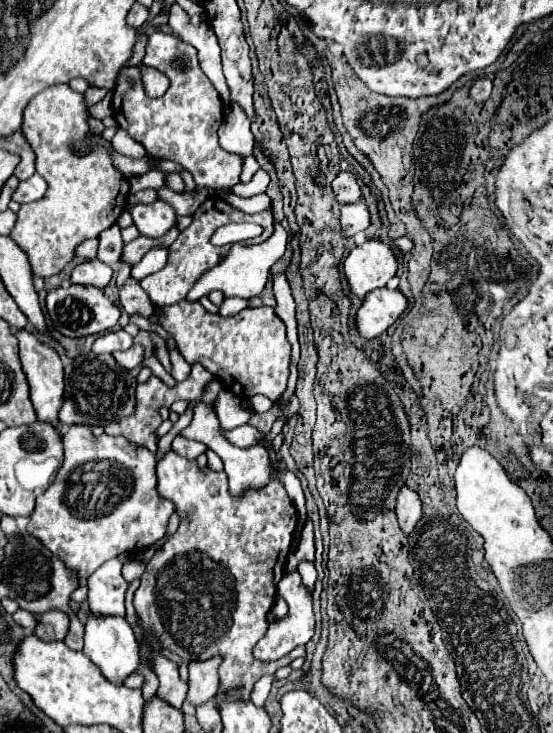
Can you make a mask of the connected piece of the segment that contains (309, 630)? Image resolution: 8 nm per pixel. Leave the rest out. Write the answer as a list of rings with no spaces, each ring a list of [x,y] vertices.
[[[297,570],[288,573],[279,581],[277,585],[277,593],[279,597],[283,597],[289,605],[289,613],[279,619],[277,623],[269,625],[267,633],[263,635],[263,639],[259,639],[259,643],[255,645],[253,653],[261,653],[263,655],[263,661],[275,661],[283,655],[287,655],[289,651],[293,651],[297,645],[305,645],[313,633],[315,633],[315,615],[313,615],[313,597],[311,597],[311,591],[303,585],[301,581],[301,575]]]

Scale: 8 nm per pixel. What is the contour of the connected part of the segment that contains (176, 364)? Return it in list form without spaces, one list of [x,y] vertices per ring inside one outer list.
[[[173,337],[169,339],[169,357],[171,357],[171,363],[173,363],[173,377],[175,377],[177,381],[185,381],[185,379],[189,377],[191,365],[189,365],[185,359],[181,359],[181,355],[179,355],[177,347],[175,347]]]

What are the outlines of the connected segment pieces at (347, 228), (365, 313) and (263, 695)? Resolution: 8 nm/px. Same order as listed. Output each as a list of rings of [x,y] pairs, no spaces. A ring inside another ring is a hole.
[[[363,199],[341,207],[341,227],[343,227],[345,237],[353,237],[355,233],[365,231],[369,225],[371,225],[371,215]]]
[[[375,289],[365,299],[357,313],[357,331],[363,339],[379,337],[407,309],[407,297],[399,289]]]
[[[263,675],[257,683],[255,683],[255,687],[253,687],[253,691],[251,691],[251,701],[255,703],[255,705],[263,705],[265,703],[265,699],[267,699],[267,695],[269,695],[269,691],[271,691],[271,683],[275,681],[275,675]]]

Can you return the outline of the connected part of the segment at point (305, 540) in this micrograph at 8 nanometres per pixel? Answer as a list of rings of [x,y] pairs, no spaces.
[[[307,518],[305,526],[301,531],[301,541],[295,553],[289,555],[287,571],[293,571],[302,561],[315,560],[314,526],[310,518]]]

